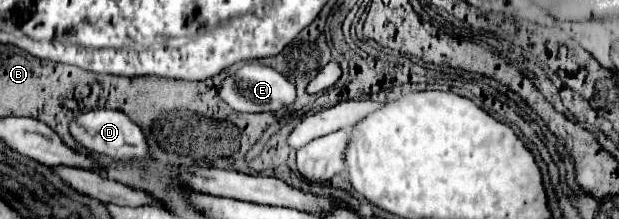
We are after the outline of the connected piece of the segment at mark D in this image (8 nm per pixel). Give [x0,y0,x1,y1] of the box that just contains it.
[71,110,147,160]

